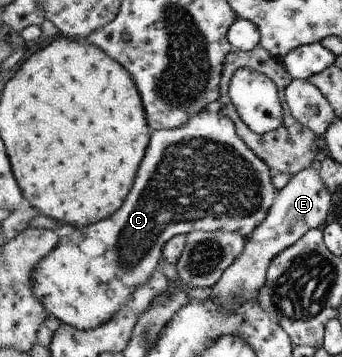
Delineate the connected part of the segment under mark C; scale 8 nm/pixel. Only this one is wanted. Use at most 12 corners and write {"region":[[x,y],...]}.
{"region":[[217,105],[152,131],[130,199],[62,236],[34,291],[119,313],[173,237],[248,238],[279,195]]}

